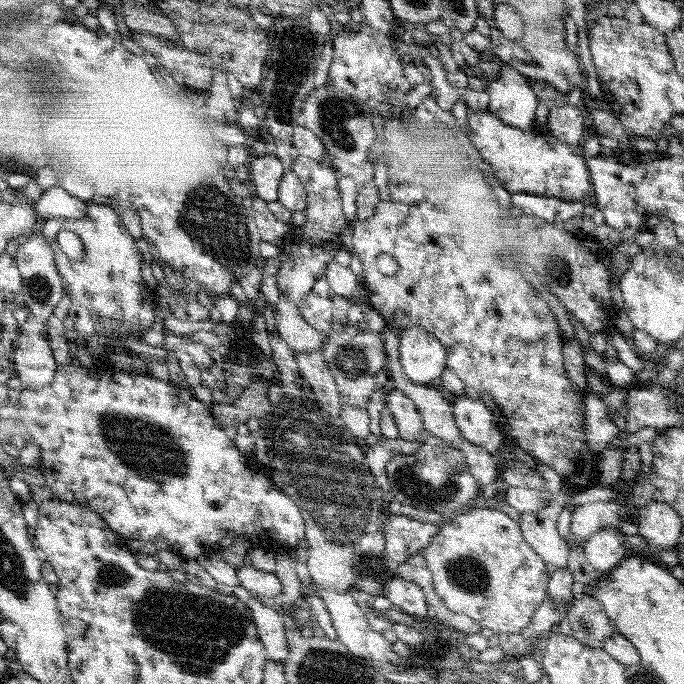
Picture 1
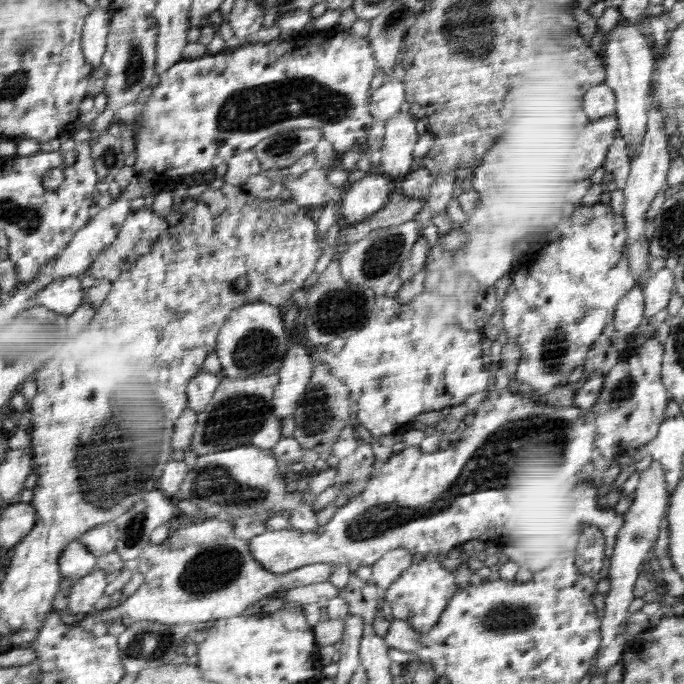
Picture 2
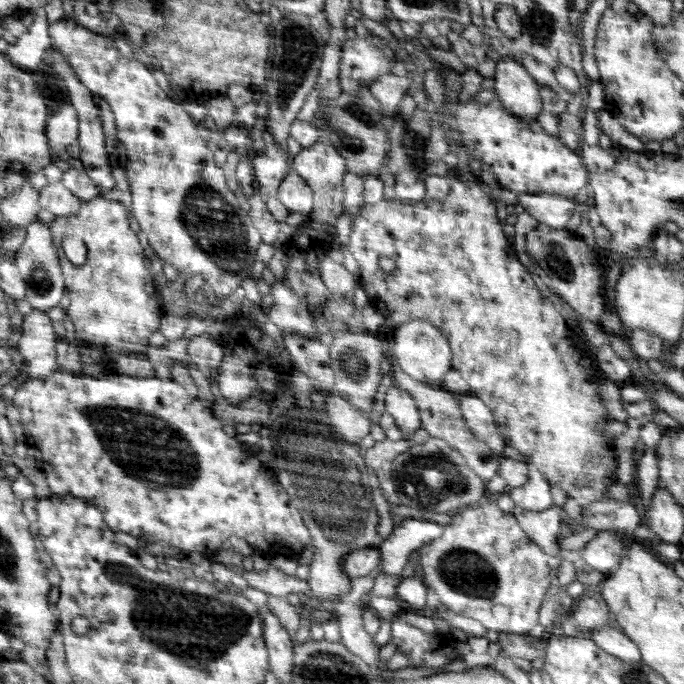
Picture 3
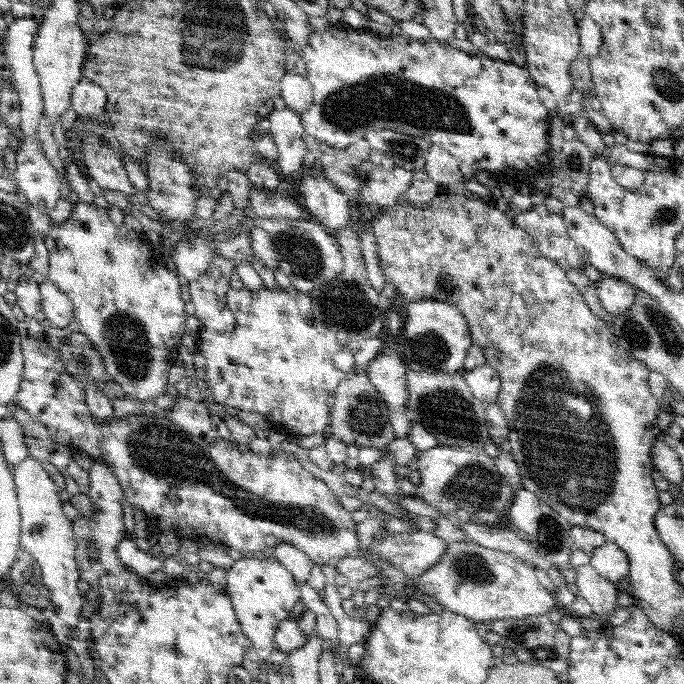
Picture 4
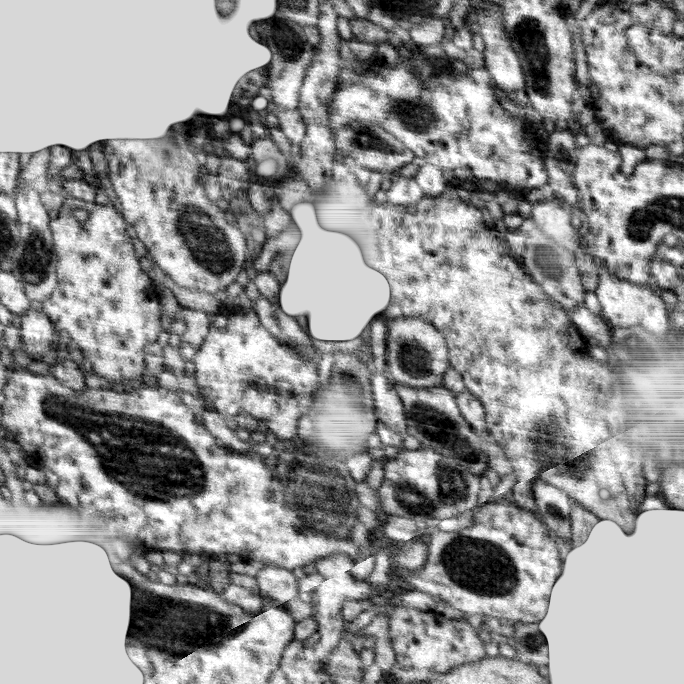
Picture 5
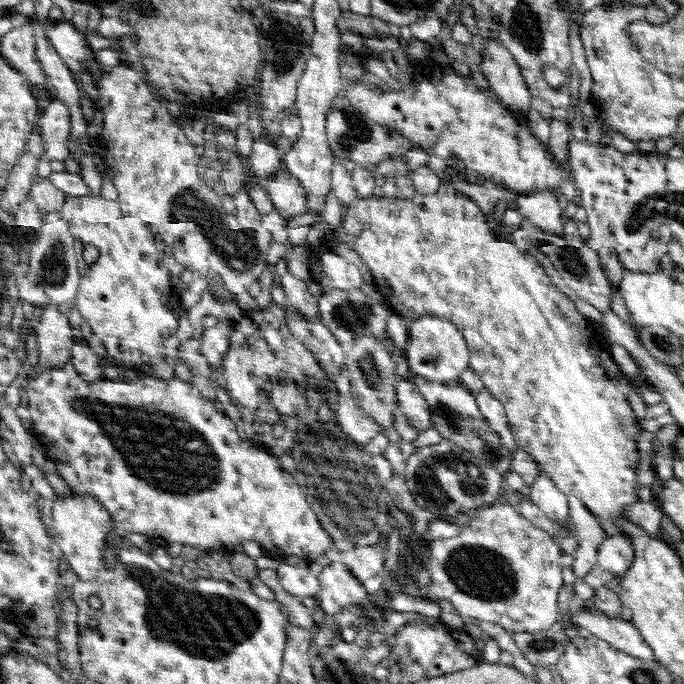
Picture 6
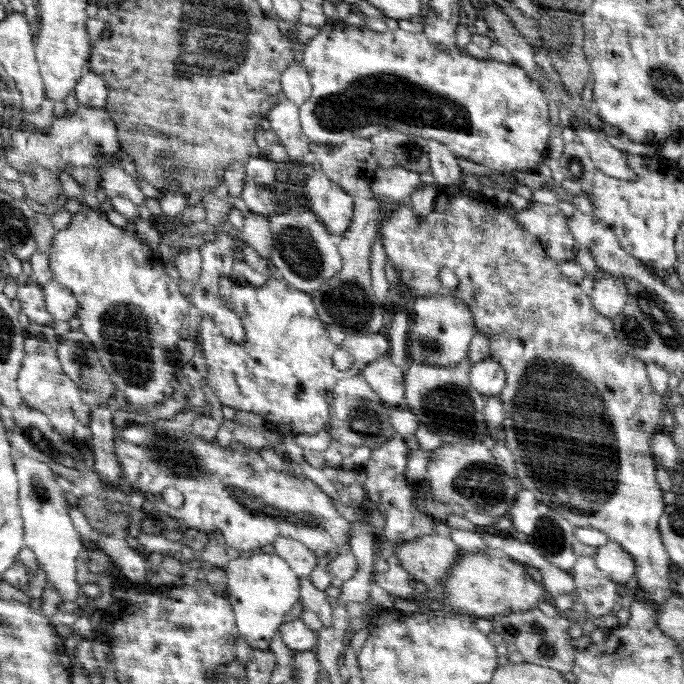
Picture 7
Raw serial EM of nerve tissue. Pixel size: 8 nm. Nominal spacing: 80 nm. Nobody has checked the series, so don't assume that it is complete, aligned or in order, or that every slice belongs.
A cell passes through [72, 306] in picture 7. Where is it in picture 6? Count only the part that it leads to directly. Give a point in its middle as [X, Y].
[55, 339]

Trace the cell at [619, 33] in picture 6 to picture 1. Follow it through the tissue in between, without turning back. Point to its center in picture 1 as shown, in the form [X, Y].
[638, 76]

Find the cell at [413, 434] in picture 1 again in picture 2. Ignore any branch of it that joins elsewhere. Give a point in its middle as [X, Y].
[293, 374]

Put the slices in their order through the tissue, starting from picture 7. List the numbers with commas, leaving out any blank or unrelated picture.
7, 4, 2, 5, 6, 3, 1

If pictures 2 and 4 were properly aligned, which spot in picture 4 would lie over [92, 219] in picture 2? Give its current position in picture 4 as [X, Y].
[591, 219]

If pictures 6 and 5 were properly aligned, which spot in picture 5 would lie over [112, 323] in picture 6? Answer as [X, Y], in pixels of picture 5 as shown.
[89, 329]

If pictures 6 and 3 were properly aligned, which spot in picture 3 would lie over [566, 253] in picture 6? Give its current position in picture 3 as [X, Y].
[553, 253]

